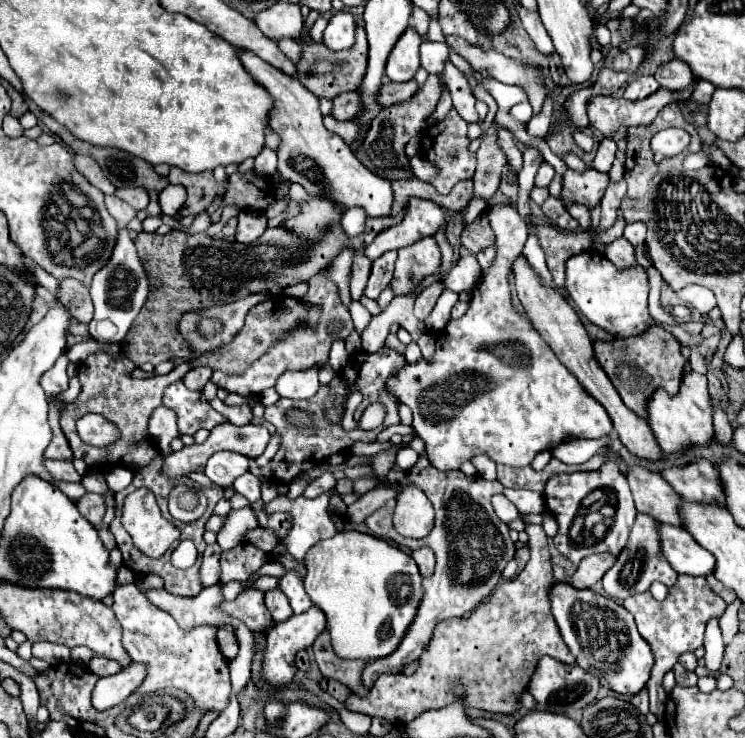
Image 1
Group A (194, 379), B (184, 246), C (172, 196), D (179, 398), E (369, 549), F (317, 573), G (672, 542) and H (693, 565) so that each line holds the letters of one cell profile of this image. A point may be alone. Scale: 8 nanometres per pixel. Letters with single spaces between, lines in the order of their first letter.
A
B
C
D
E F
G H

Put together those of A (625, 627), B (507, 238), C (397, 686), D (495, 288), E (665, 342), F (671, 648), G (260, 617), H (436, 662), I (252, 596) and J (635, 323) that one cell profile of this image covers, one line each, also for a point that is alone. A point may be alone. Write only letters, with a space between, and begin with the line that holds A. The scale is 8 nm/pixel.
A
B D
C H
E
F
G I
J

